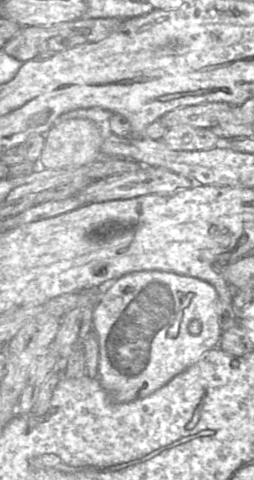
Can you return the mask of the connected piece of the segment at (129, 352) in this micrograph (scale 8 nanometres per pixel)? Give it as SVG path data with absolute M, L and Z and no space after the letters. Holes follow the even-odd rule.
M139 271L126 274L115 281L107 281L103 284L103 288L98 290L100 290L100 300L93 310L92 317L92 331L96 334L99 344L98 380L114 403L129 403L152 394L218 346L221 336L218 319L218 293L206 281L171 272ZM195 320L199 322L200 330L197 333L191 333L189 331L189 325Z

